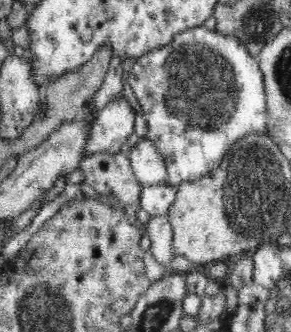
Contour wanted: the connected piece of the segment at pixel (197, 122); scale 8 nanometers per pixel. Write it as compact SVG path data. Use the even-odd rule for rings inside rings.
M204 26L185 29L170 43L153 48L137 59L131 66L128 80L148 122L147 137L164 158L167 183L175 188L180 183L200 180L206 173L212 172L220 164L229 145L246 132L263 132L270 136L262 70L257 58L234 36L226 36L216 30L208 31Z

